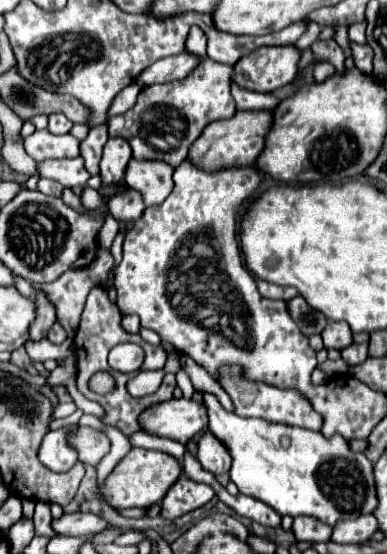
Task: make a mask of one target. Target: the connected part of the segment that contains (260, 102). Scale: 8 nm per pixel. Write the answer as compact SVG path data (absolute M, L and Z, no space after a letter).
M235 81L231 83L231 95L233 95L239 111L247 111L247 109L251 109L251 111L257 111L257 109L273 109L279 103L273 95L247 91L247 89L239 87L239 85L235 85Z

